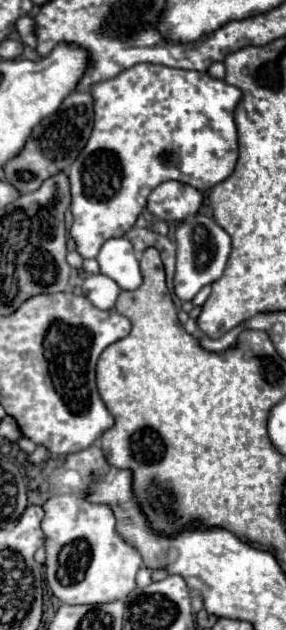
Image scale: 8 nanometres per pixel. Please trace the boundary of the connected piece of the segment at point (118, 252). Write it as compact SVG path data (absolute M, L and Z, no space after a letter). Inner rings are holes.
M126 237L106 239L96 257L100 263L100 273L114 279L120 289L138 289L142 283L142 273L138 259L134 255L132 243Z

